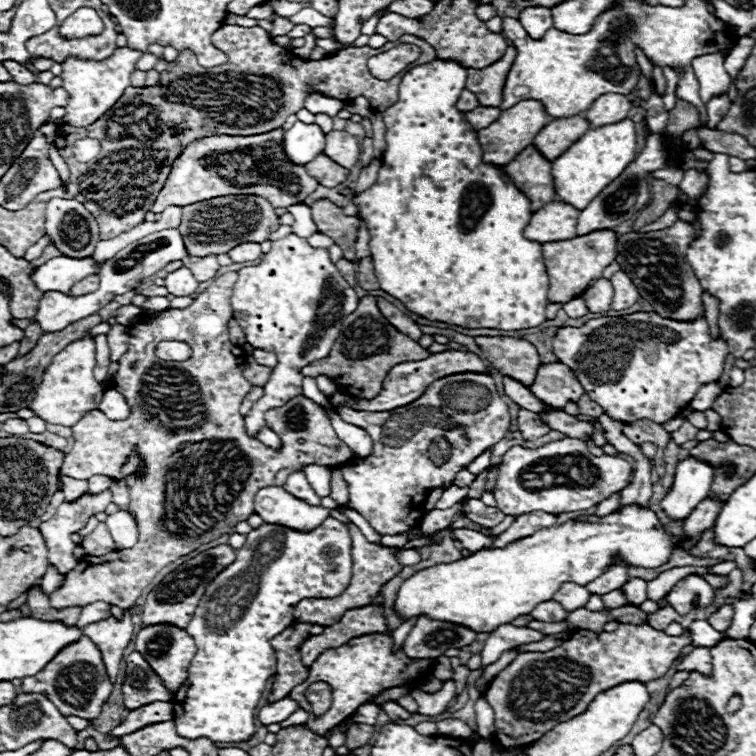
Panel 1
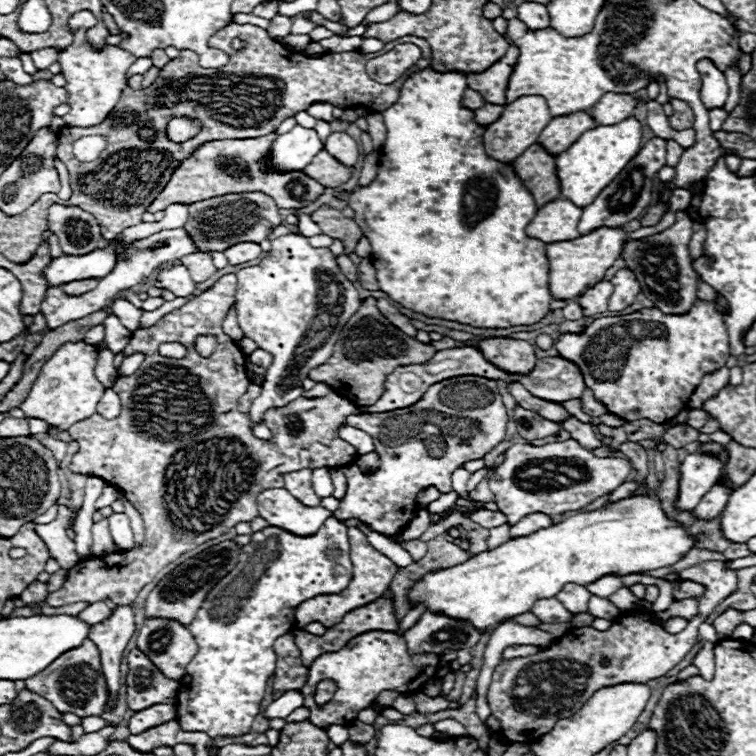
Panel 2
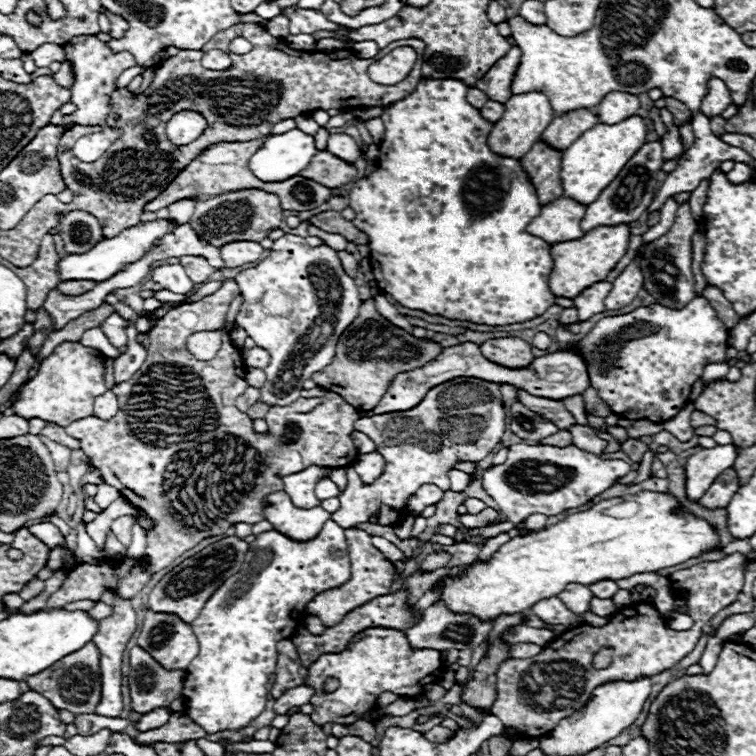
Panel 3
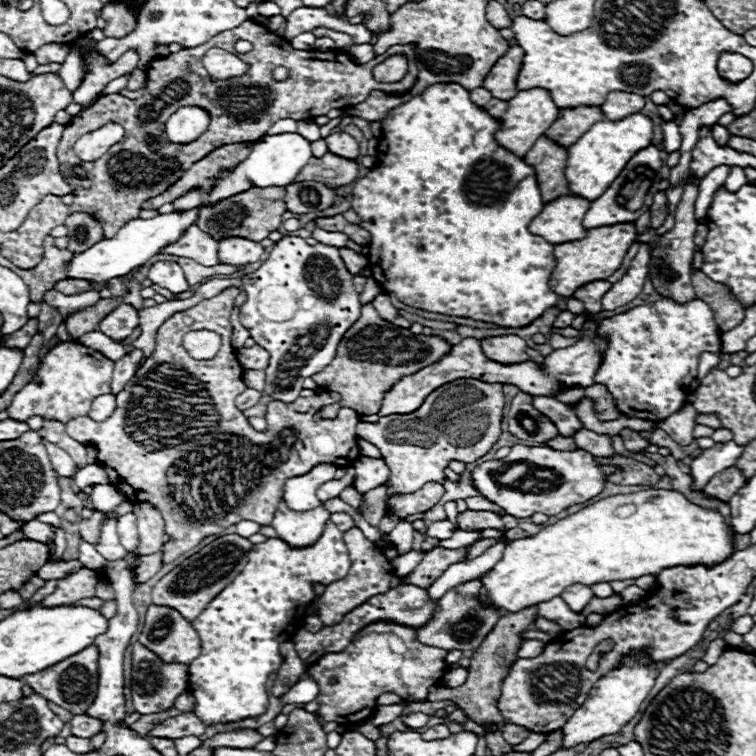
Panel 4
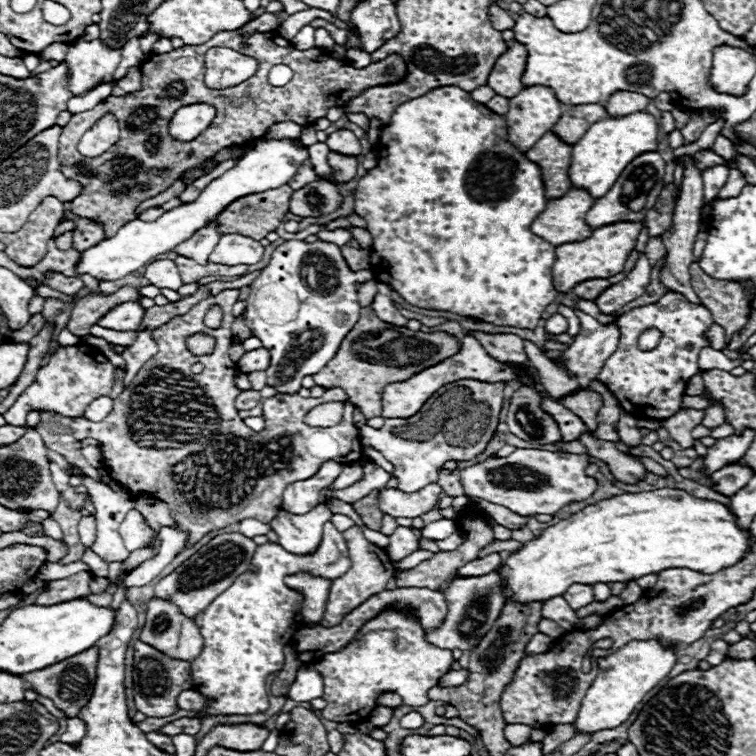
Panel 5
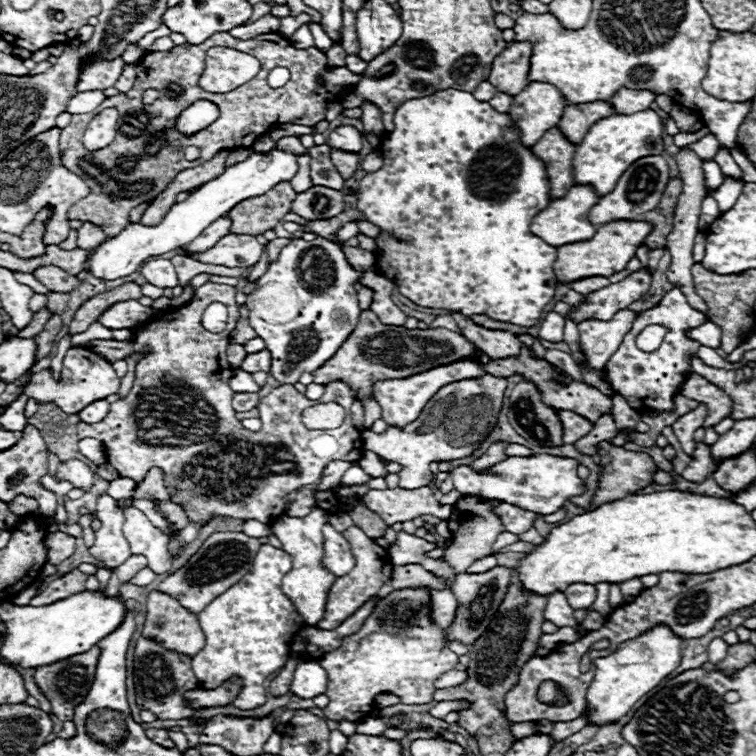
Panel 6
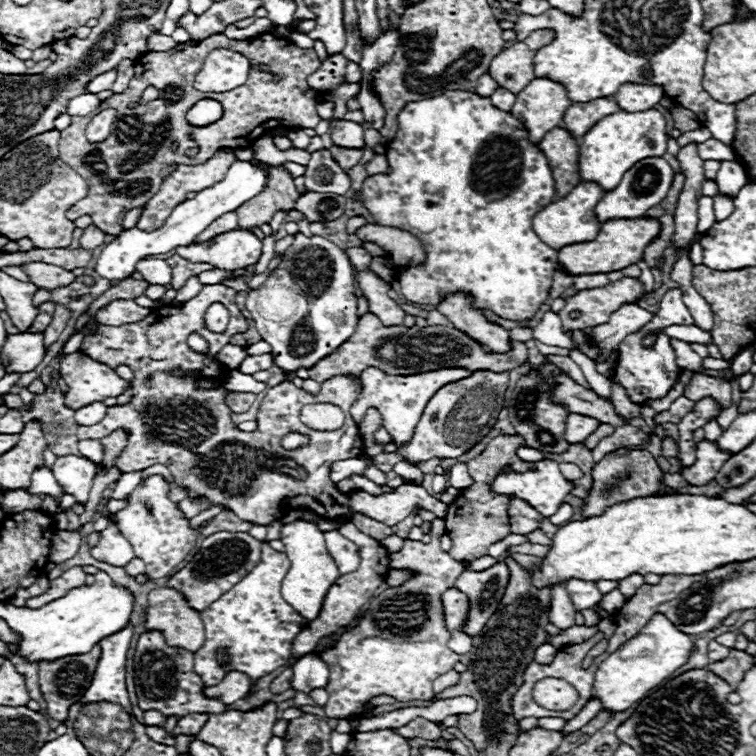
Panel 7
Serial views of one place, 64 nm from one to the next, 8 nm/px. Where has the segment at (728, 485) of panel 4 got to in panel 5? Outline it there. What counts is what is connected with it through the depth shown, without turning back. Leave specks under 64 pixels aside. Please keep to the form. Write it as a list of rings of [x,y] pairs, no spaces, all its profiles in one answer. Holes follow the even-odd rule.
[[[730,464],[724,466],[722,470],[714,472],[710,476],[712,480],[712,490],[720,492],[722,496],[734,496],[740,488],[744,488],[748,484],[748,480],[754,476],[754,472],[748,466],[740,466],[740,464]]]

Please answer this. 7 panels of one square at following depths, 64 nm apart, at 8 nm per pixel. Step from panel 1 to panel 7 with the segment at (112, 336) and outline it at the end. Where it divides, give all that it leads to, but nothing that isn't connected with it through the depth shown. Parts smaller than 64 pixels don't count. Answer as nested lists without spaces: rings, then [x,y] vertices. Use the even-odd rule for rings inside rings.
[[[133,299],[115,300],[110,306],[104,306],[96,314],[96,322],[106,324],[106,326],[121,326],[138,322],[150,314],[151,311],[150,308],[137,305]]]

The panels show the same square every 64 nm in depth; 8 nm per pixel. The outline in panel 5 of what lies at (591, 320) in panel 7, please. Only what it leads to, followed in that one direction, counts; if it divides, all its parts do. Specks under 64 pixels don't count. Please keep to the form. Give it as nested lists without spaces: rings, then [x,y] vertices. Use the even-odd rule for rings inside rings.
[[[640,254],[634,268],[628,272],[628,276],[624,280],[620,280],[618,284],[612,284],[608,290],[604,290],[600,294],[600,298],[596,300],[596,306],[604,314],[612,314],[612,312],[620,310],[624,304],[642,296],[646,290],[646,284],[650,282],[650,270],[652,270],[652,266],[648,264],[646,254]]]

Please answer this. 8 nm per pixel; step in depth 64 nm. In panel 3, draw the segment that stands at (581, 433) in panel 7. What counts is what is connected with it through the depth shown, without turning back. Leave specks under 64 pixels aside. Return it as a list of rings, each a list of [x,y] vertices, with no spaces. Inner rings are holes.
[[[516,388],[518,392],[518,400],[524,402],[524,406],[528,406],[530,410],[536,410],[536,414],[548,418],[550,422],[554,422],[560,430],[568,430],[572,424],[576,424],[574,416],[564,408],[564,404],[560,400],[548,400],[548,398],[536,398],[520,388]]]

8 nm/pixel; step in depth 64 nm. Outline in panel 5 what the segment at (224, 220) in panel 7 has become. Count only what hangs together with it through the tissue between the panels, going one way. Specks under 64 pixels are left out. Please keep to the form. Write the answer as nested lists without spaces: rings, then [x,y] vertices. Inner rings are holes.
[[[214,226],[200,228],[196,230],[196,234],[192,234],[192,238],[188,238],[188,242],[182,242],[180,246],[176,246],[174,252],[180,256],[194,258],[200,264],[208,264],[208,256],[216,248],[218,240],[220,240],[220,234],[216,232]]]

